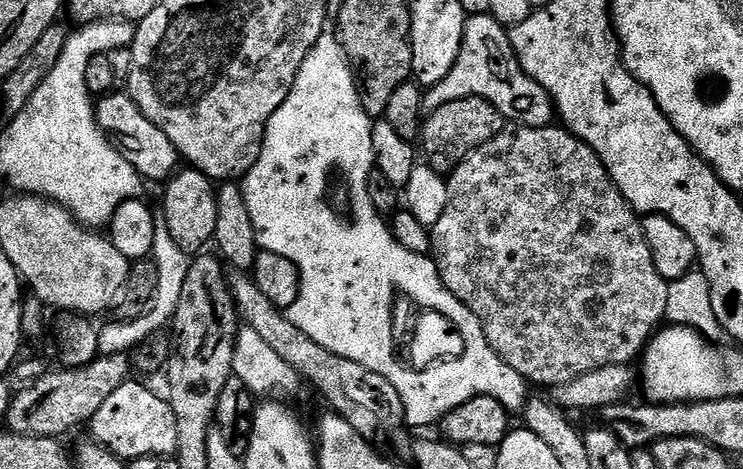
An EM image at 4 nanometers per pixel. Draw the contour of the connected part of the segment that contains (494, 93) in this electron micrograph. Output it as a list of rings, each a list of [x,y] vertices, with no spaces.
[[[491,14],[469,15],[464,22],[464,38],[458,62],[454,70],[424,92],[425,109],[431,110],[446,106],[446,102],[458,102],[462,98],[480,96],[497,108],[505,121],[525,128],[547,128],[553,123],[554,109],[548,92],[538,86],[522,70],[512,49],[509,29],[500,24]]]

